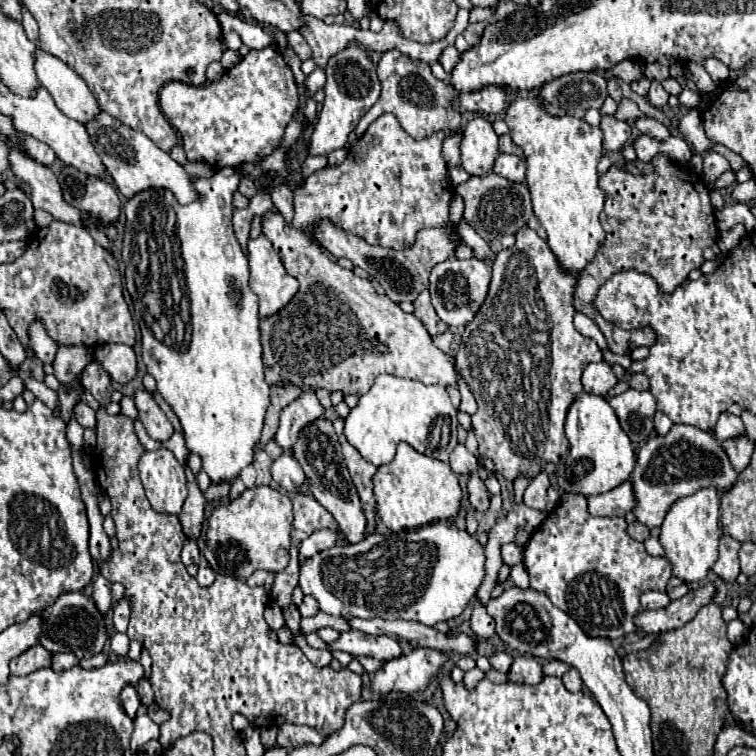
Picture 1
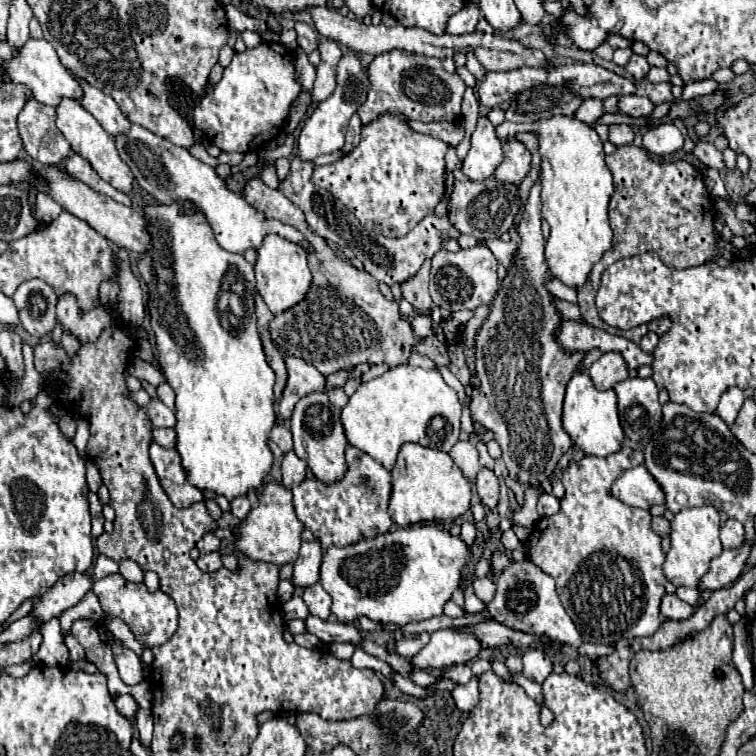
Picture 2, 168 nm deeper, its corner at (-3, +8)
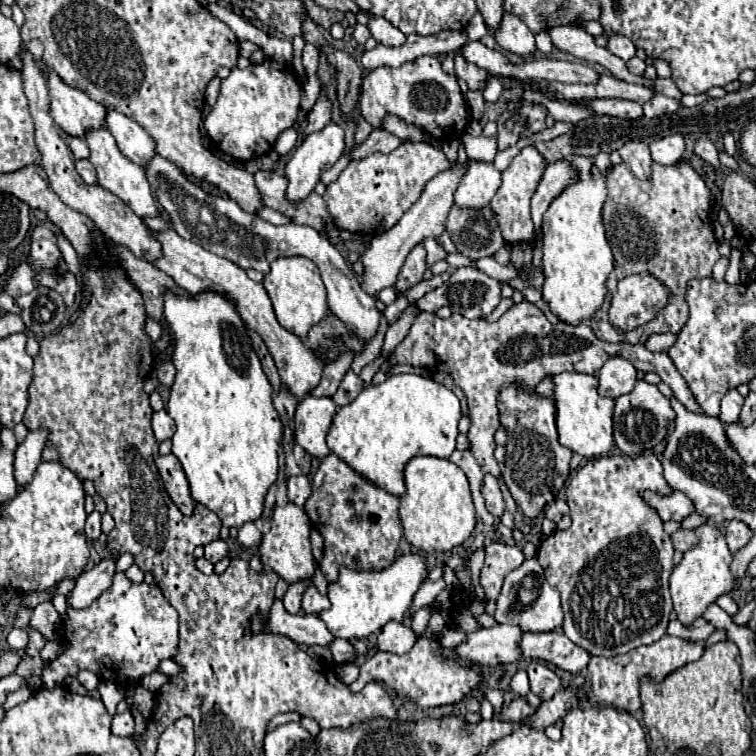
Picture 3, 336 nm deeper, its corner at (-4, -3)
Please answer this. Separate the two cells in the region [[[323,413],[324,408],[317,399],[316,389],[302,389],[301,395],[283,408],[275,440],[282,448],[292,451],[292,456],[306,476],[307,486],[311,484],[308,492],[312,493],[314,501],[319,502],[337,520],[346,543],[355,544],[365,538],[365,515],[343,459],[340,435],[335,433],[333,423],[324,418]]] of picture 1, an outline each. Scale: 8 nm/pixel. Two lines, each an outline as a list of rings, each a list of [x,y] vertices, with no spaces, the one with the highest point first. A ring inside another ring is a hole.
[[[302,389],[301,395],[283,408],[275,440],[282,448],[292,451],[301,428],[310,421],[322,418],[323,413],[324,408],[317,399],[316,389]]]
[[[317,418],[310,421],[298,432],[297,441],[292,448],[292,456],[301,465],[306,476],[306,484],[311,484],[308,492],[314,496],[314,501],[327,509],[337,520],[341,531],[345,535],[346,543],[355,544],[365,538],[365,515],[361,511],[361,504],[357,489],[353,485],[347,465],[343,459],[342,446],[334,430],[333,423],[327,418]]]

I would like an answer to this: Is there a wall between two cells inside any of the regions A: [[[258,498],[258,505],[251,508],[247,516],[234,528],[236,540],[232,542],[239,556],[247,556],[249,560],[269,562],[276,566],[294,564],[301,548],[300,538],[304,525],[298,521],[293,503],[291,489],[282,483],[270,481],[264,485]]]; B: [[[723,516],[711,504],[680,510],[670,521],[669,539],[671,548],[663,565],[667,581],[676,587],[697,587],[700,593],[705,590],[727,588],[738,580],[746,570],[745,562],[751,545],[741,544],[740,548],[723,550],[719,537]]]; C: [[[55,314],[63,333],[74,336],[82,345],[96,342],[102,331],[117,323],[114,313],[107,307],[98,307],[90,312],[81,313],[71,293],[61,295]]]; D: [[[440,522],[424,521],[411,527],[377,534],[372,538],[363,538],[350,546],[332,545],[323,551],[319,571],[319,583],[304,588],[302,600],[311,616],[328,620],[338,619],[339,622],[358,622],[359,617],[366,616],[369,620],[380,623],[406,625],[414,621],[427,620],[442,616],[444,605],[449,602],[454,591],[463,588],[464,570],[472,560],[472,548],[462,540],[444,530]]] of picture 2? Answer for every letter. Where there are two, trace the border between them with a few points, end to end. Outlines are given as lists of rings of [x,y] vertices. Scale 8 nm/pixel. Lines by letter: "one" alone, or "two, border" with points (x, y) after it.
A: one
B: two, border (723, 551), (710, 561), (709, 567), (699, 578), (697, 586)
C: one
D: two, border (319, 582), (321, 587), (331, 597), (329, 610), (332, 617)

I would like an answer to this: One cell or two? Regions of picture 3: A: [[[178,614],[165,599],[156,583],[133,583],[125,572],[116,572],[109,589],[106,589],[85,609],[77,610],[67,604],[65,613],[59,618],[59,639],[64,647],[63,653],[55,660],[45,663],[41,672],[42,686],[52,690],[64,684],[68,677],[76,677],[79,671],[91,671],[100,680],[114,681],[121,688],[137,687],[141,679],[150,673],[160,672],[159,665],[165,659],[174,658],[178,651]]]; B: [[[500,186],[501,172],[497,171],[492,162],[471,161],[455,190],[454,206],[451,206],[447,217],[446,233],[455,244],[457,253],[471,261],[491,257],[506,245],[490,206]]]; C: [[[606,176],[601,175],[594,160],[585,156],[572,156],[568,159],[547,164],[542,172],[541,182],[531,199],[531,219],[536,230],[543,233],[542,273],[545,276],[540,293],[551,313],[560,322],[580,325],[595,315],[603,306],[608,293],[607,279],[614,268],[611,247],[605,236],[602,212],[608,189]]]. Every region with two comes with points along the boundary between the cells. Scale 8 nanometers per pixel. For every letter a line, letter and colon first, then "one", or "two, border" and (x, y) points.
A: one
B: two, border (454, 206), (456, 205), (461, 208), (489, 206)
C: two, border (571, 158), (569, 161), (577, 169), (577, 181), (567, 186), (548, 205), (540, 229)

